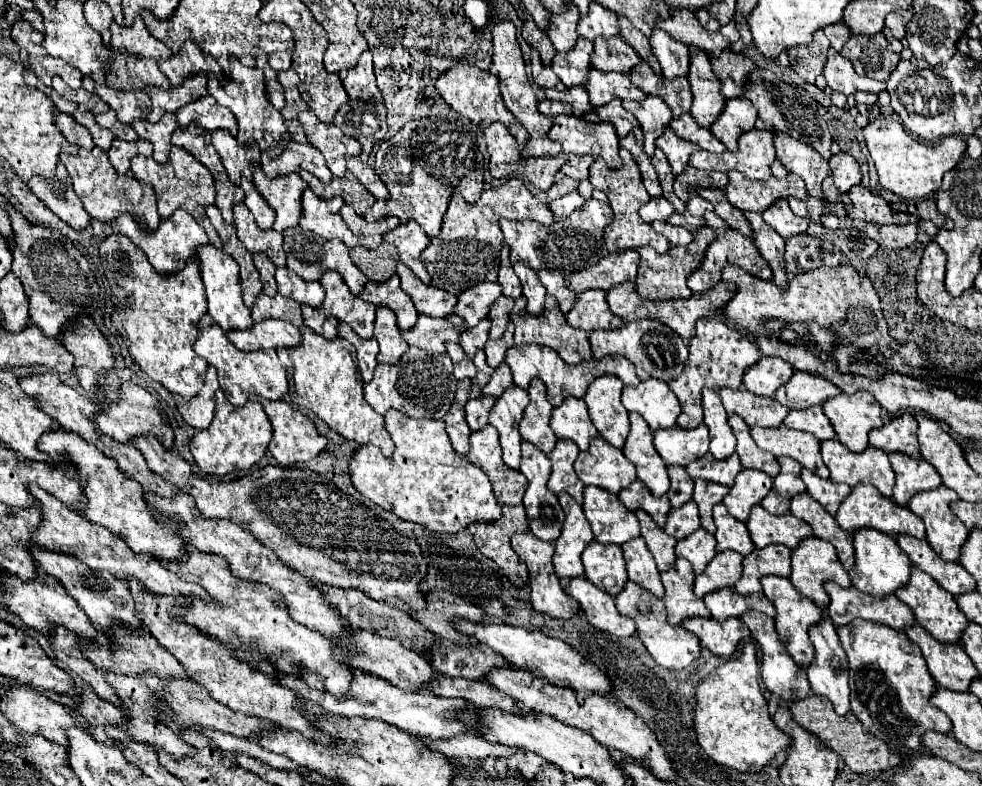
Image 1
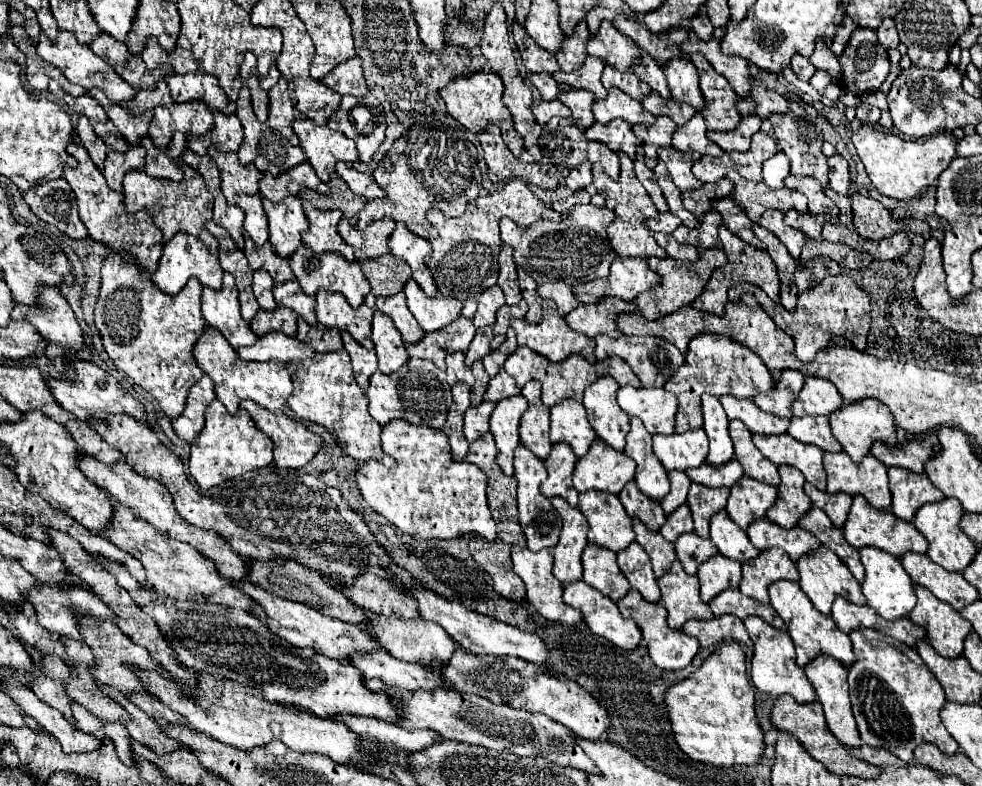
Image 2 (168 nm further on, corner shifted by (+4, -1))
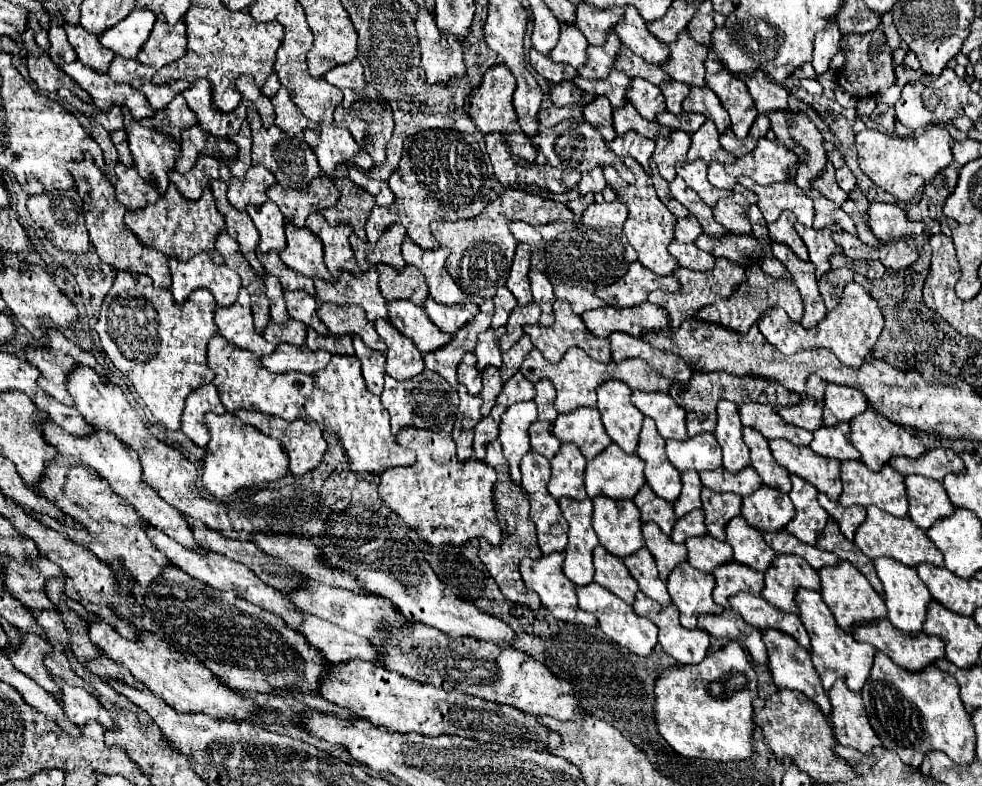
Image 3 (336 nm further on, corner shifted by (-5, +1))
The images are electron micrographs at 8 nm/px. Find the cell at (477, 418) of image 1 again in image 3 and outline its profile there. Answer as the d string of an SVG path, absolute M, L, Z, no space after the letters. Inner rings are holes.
M495 405L489 417L483 417L477 427L475 427L475 439L473 439L473 457L475 459L485 459L485 451L487 445L497 439L499 433L499 423L501 423L501 415L507 411L507 407L503 405Z

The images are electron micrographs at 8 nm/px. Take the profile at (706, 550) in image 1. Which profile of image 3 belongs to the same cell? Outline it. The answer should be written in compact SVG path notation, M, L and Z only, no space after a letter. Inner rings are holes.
M709 535L703 537L691 537L685 541L689 549L689 565L693 565L699 571L711 573L715 567L733 561L733 549L729 543L721 543L717 539L711 539Z

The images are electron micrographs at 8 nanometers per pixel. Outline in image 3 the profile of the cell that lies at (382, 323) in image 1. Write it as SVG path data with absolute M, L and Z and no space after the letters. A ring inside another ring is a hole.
M375 321L375 329L379 337L387 345L387 375L399 381L407 381L419 373L423 373L423 355L415 349L415 343L403 337L389 321Z

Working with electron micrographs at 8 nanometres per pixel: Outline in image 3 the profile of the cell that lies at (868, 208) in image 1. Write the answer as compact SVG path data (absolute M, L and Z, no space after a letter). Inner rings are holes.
M871 203L869 225L871 225L873 235L883 243L897 241L913 233L907 213L901 207L887 205L887 203Z

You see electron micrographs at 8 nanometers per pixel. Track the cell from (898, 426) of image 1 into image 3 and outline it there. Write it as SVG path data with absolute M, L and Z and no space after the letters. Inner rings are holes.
M933 449L921 455L919 459L909 457L893 457L889 461L893 469L897 469L901 475L925 475L935 481L943 481L947 473L963 473L963 461L953 449Z

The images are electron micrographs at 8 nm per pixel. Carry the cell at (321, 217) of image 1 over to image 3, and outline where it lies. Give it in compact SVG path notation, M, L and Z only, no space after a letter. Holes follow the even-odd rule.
M311 213L311 217L307 217L307 229L321 239L325 249L325 265L333 279L341 277L341 271L349 271L353 275L361 273L349 245L349 235L353 233L351 225L331 227L321 213Z

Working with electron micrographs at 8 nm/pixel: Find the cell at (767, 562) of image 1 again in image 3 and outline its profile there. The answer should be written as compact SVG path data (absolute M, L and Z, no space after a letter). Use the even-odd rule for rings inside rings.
M777 555L773 565L765 571L765 589L761 595L771 605L797 615L799 607L795 605L795 593L801 587L819 591L817 571L797 555Z

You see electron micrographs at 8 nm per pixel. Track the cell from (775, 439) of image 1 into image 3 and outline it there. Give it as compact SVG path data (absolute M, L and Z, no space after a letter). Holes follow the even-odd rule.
M775 439L769 441L775 461L787 467L789 473L799 475L811 483L819 493L825 493L831 501L837 501L841 495L841 463L835 459L823 459L813 453L809 447L797 447L789 441Z

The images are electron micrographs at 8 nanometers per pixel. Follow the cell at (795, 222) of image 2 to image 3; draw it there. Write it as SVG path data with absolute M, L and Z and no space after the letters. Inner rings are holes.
M797 223L795 229L797 229L797 233L803 239L803 243L809 249L809 257L811 257L811 263L815 265L817 279L821 279L831 269L829 257L833 257L837 253L843 253L843 249L839 249L839 245L831 239L831 235L833 235L835 229L829 227L829 229L817 231L817 229L807 229L801 223Z

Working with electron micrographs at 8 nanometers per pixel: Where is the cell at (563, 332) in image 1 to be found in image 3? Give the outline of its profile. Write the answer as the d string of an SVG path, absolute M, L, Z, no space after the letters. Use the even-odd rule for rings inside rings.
M555 301L553 303L553 313L555 313L555 323L551 327L543 327L543 325L527 325L525 327L525 333L531 337L533 345L543 353L543 357L549 361L549 363L557 363L561 361L561 357L567 353L567 349L571 347L581 347L585 353L591 355L591 359L595 361L601 361L601 363L607 363L611 361L611 345L609 345L609 339L599 339L595 337L583 323L581 315L573 313L573 309L569 307L567 301Z

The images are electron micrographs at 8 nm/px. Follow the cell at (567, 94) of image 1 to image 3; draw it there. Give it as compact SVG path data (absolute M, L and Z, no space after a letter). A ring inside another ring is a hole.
M595 97L591 103L583 105L585 119L603 135L605 141L613 141L617 137L611 125L611 113L613 113L613 107L607 101L607 97Z

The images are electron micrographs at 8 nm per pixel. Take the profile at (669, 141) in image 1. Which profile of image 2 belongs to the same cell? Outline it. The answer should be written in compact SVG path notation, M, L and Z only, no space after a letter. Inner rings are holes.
M660 147L658 149L658 157L666 163L668 173L672 177L672 181L684 191L684 189L698 189L702 183L694 177L692 173L692 163L698 155L686 155L686 153L678 153L678 149L674 147Z

